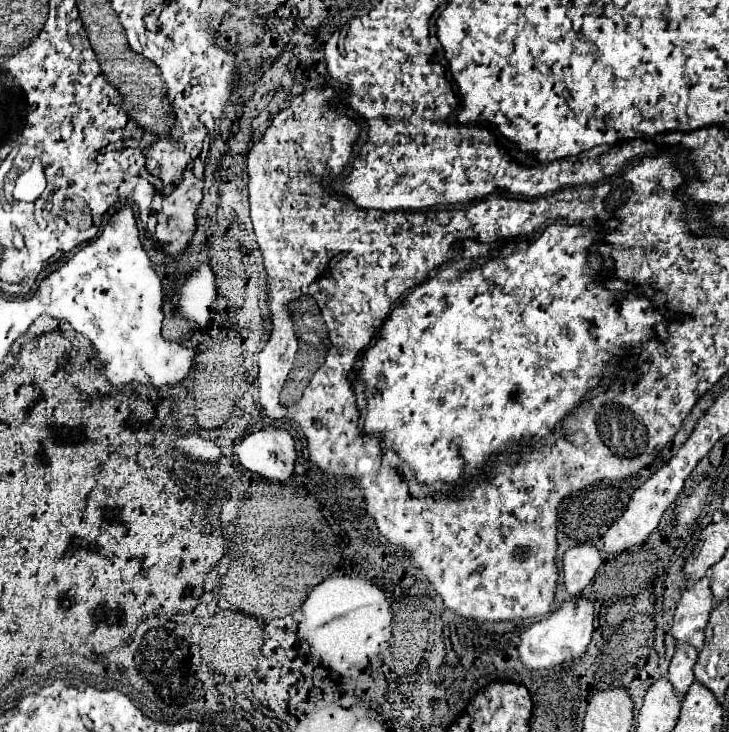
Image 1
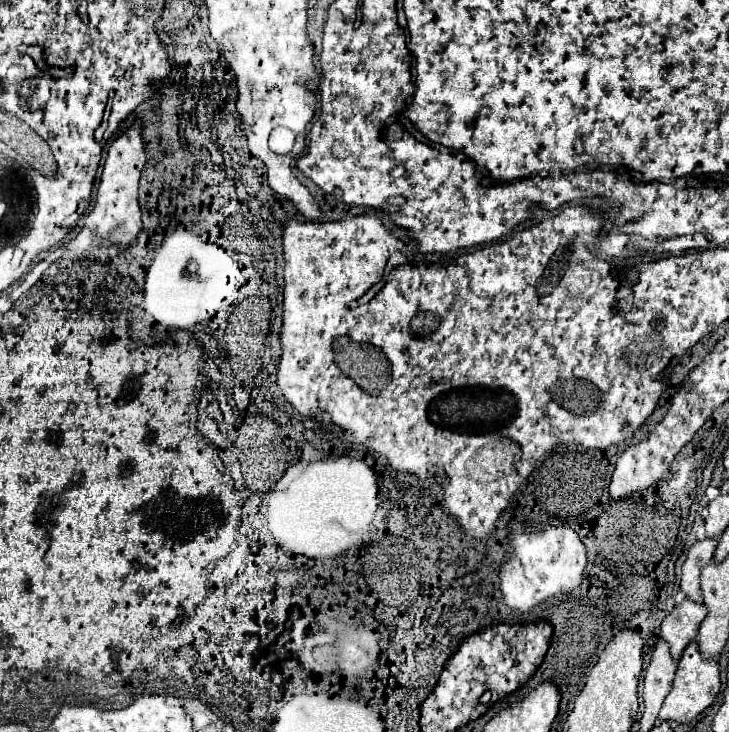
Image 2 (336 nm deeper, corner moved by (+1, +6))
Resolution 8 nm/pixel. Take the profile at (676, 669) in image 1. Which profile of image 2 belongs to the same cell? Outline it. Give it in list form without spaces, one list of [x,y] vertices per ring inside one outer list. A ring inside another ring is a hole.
[[[685,598],[661,622],[661,638],[667,640],[675,662],[679,660],[679,656],[683,654],[687,644],[691,640],[695,640],[697,630],[701,626],[701,622],[705,620],[705,614],[707,614],[707,610],[703,604],[697,604],[697,602],[691,602]]]

